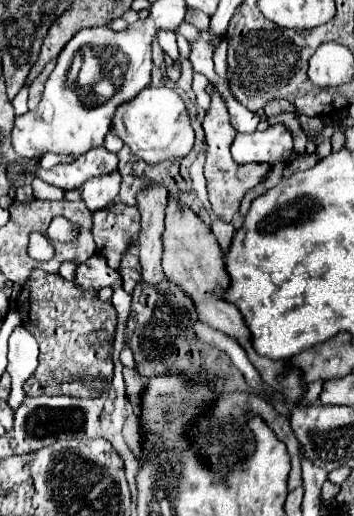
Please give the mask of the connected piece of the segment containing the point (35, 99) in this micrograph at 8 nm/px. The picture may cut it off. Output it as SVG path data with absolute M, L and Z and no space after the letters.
M49 61L45 65L45 69L39 73L39 77L33 81L33 85L29 87L29 111L33 111L37 107L37 103L41 101L41 95L43 95L43 87L45 87L45 81L49 77L49 73L55 69L55 61Z

